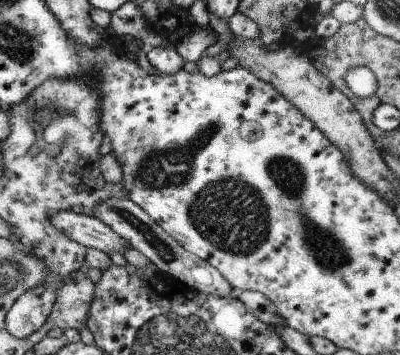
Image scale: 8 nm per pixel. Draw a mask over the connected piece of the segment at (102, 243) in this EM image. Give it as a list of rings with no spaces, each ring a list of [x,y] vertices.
[[[61,210],[52,214],[48,220],[66,238],[82,247],[94,248],[104,252],[104,254],[116,252],[121,255],[124,249],[130,248],[130,244],[124,238],[120,238],[116,232],[112,232],[106,224],[100,222],[96,217]]]

